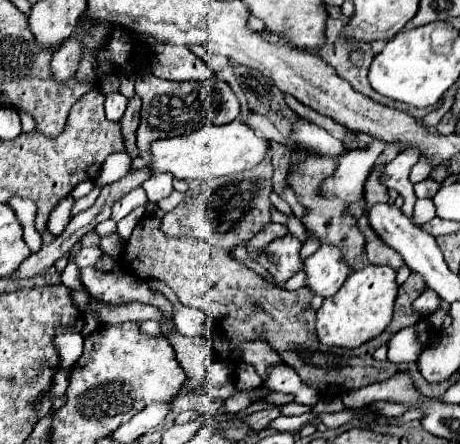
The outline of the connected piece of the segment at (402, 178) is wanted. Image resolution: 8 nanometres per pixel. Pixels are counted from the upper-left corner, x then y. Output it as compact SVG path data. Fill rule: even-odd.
M405 150L401 154L397 154L395 160L391 160L383 170L381 174L381 182L387 186L387 188L393 188L397 190L403 198L405 198L405 204L403 204L403 212L411 218L411 212L413 212L413 204L415 204L415 194L413 194L413 184L409 182L409 172L411 168L417 164L419 160L419 152L417 150Z

